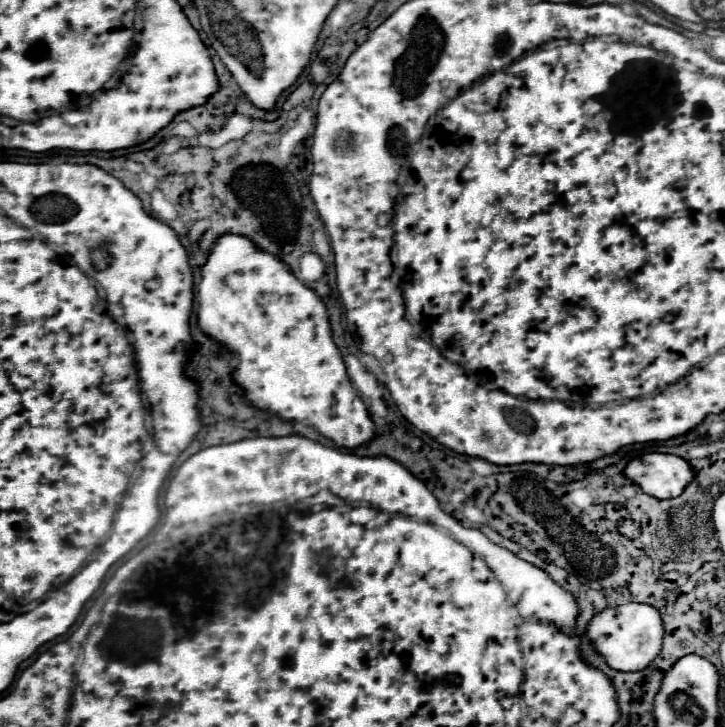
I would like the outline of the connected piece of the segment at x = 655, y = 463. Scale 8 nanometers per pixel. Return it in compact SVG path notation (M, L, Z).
M647 453L633 459L625 467L625 477L637 483L651 497L673 499L679 497L683 489L693 481L695 469L689 461L677 455Z

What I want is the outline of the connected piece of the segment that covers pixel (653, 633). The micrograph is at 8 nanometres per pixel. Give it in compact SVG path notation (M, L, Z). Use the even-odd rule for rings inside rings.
M625 603L595 615L587 629L595 649L617 671L643 671L659 653L665 635L661 613L647 603Z

